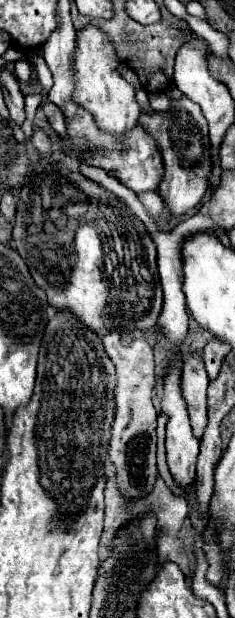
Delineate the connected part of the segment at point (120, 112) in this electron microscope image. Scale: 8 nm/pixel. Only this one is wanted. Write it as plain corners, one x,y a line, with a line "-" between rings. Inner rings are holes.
88,25
76,33
76,51
72,57
72,67
76,67
76,103
80,107
88,109
96,125
102,131
122,135
128,129
136,127
140,117
140,107
134,99
134,87
118,73
118,67
122,65
120,59
116,59
116,51
112,51
112,43
104,39
104,31
96,29
94,25

